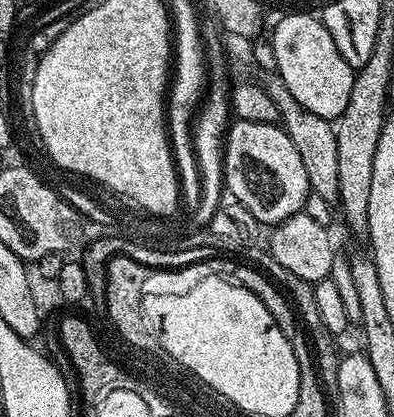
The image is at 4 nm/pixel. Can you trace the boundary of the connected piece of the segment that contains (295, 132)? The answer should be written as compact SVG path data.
M271 74L268 80L262 81L263 88L273 98L274 105L279 111L281 126L289 134L293 146L297 146L297 154L301 154L301 162L305 162L305 174L311 183L311 191L321 194L327 201L334 201L339 194L339 182L337 176L337 138L335 137L335 125L325 118L317 118L317 114L309 114L289 94L289 86L278 74Z

